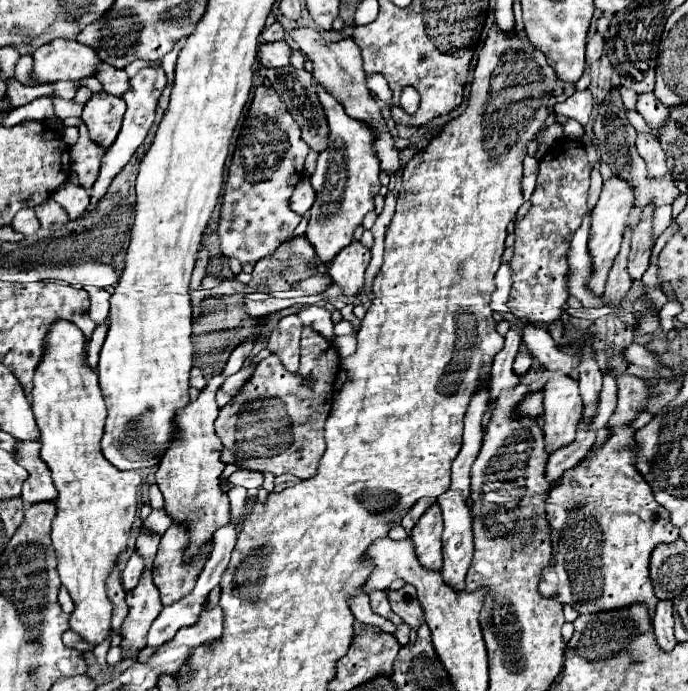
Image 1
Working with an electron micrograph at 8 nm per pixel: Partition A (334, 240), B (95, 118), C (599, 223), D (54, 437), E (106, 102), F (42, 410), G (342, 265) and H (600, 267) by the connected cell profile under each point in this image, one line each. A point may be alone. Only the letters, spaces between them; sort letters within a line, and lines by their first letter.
A
B E
C H
D F
G

